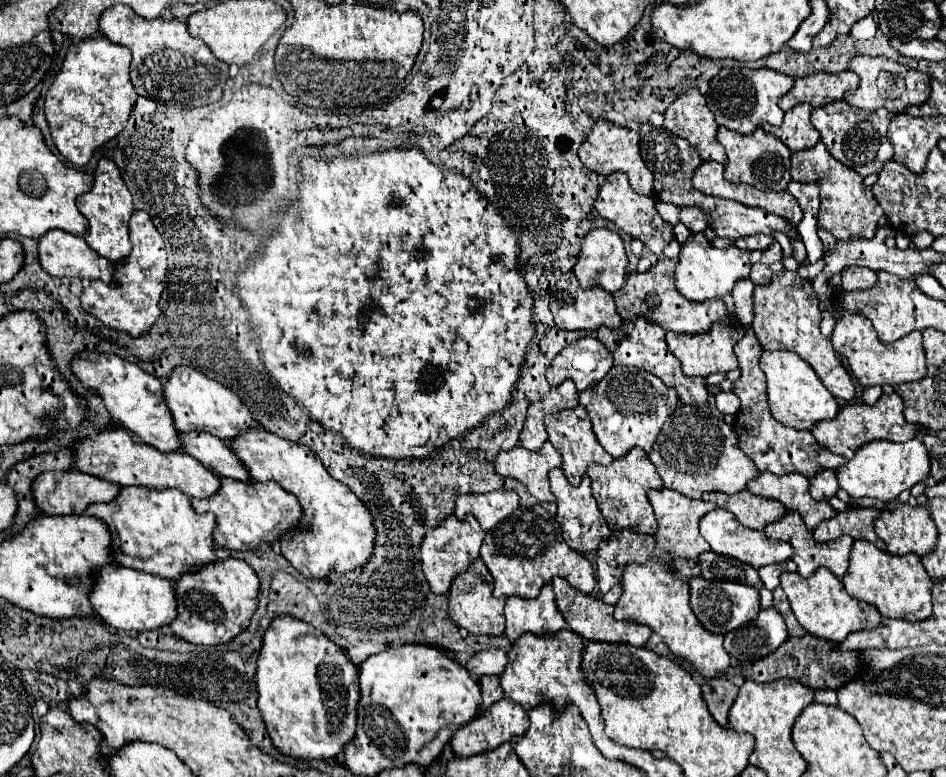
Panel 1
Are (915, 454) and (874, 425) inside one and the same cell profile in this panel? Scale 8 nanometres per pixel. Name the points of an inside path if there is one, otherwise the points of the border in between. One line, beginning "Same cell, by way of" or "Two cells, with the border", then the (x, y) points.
Two cells, with the border (848, 459), (854, 458), (855, 452), (858, 452), (861, 446), (875, 440), (903, 443), (916, 437)

